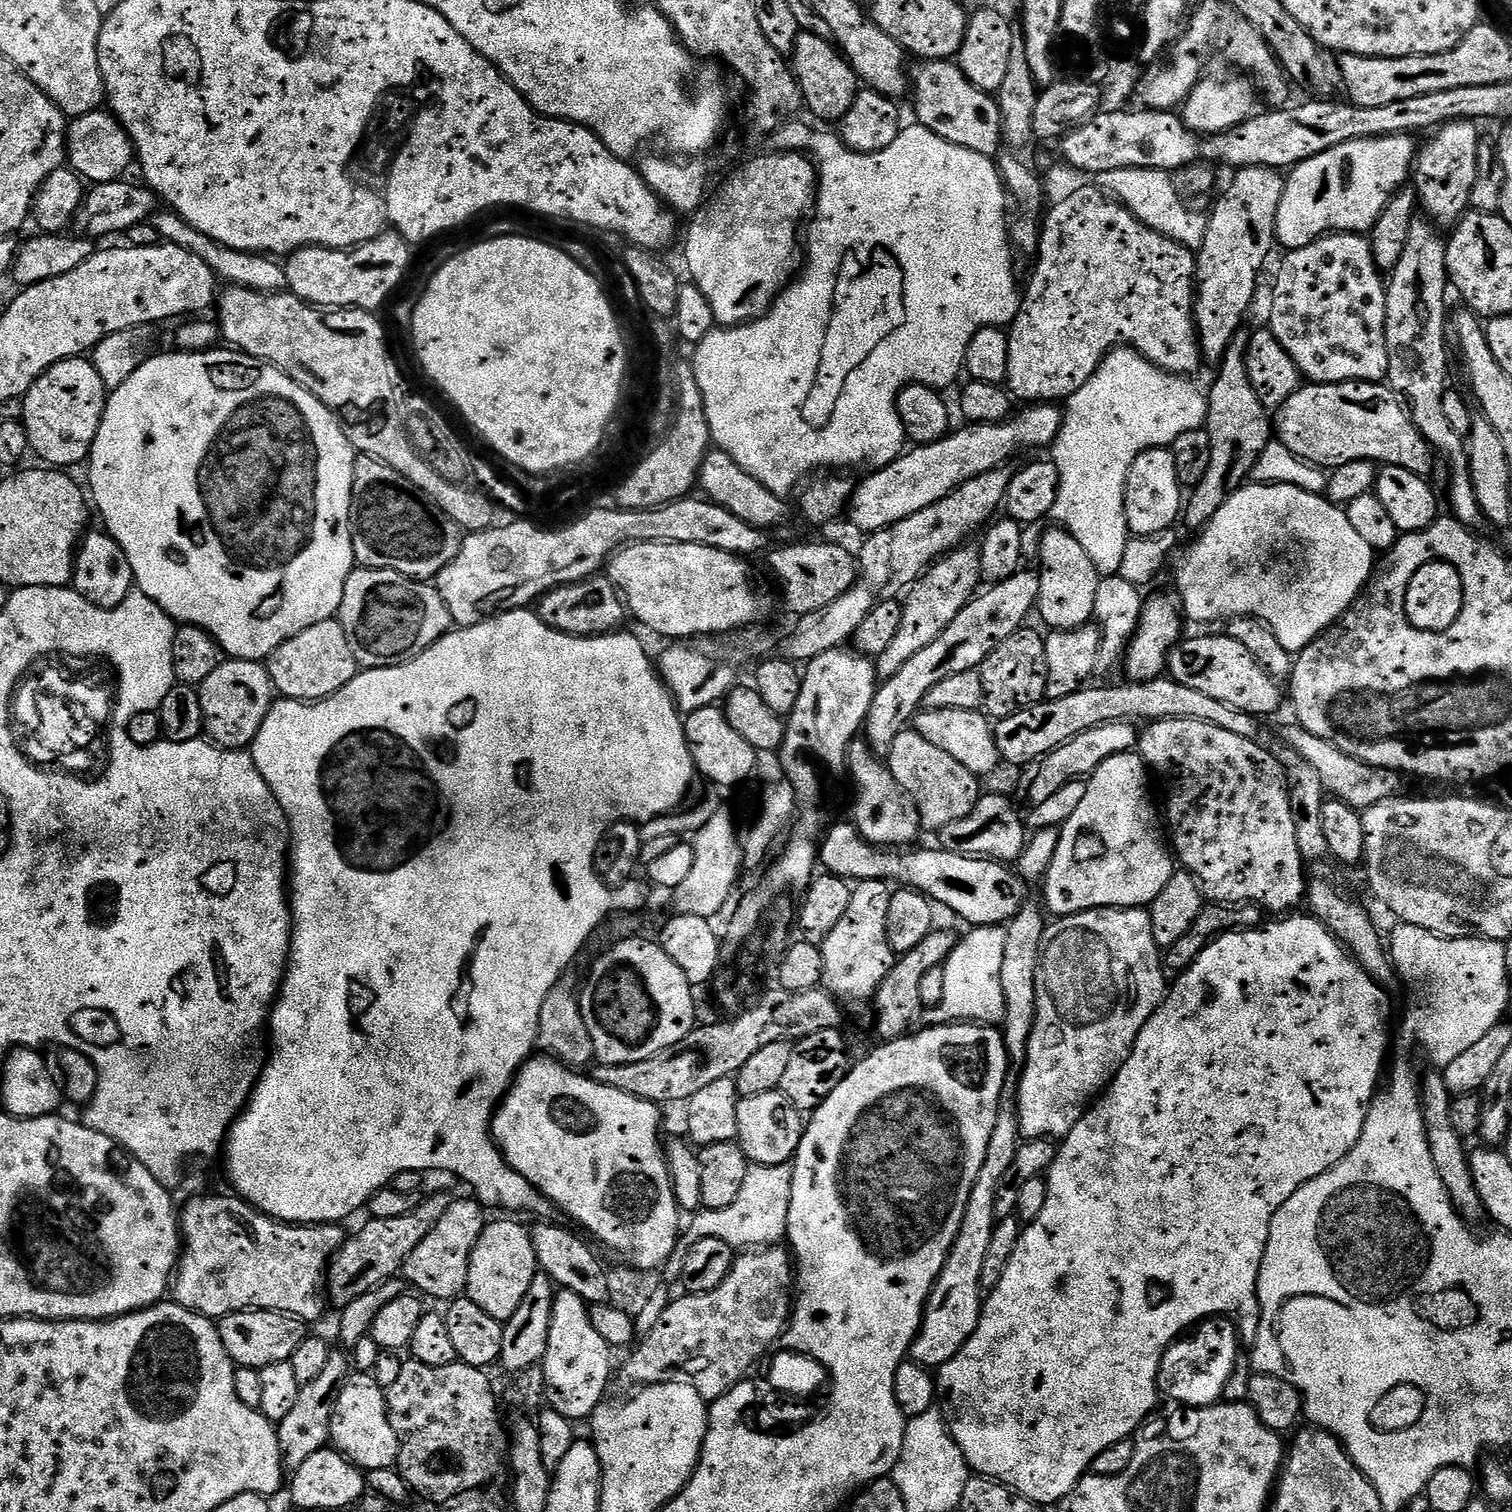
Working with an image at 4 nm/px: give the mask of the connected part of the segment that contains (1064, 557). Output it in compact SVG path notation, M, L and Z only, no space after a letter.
M1052 526L1040 540L1040 589L1035 611L1049 625L1049 629L1065 632L1089 623L1095 614L1095 595L1101 579L1100 572L1090 562L1086 550L1066 529Z

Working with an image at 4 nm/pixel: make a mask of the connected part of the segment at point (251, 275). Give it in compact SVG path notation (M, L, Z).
M171 210L157 211L156 215L152 217L150 224L156 229L161 241L198 254L208 266L218 273L219 279L221 281L228 280L224 282L227 282L229 285L250 288L259 292L282 292L288 288L284 264L281 261L276 261L279 259L273 258L271 255L234 250L230 246L214 242L214 238L194 230L194 226L187 224L179 214Z

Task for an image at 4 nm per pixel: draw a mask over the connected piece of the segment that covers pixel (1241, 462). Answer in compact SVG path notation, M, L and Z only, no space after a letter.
M1241 330L1234 334L1223 360L1215 369L1216 381L1212 389L1207 389L1208 418L1206 431L1210 434L1210 470L1206 470L1206 478L1191 489L1189 498L1182 508L1183 523L1188 523L1195 530L1203 529L1210 518L1233 492L1251 477L1254 466L1260 461L1260 455L1268 444L1274 440L1274 424L1270 419L1269 409L1258 402L1258 394L1254 394L1254 386L1250 386L1250 374L1246 372L1244 355L1248 349L1249 333Z

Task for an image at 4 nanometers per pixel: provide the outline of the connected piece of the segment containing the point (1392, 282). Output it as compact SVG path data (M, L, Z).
M1417 214L1410 222L1410 234L1406 238L1402 258L1398 258L1398 262L1392 267L1386 280L1386 354L1390 354L1386 384L1406 405L1414 426L1418 428L1432 448L1453 464L1452 485L1448 488L1448 500L1452 503L1451 515L1459 520L1465 528L1476 530L1479 529L1479 524L1485 523L1485 519L1478 506L1478 498L1474 494L1471 475L1466 471L1468 467L1466 440L1465 437L1458 434L1458 430L1454 430L1454 426L1450 426L1444 405L1444 393L1450 388L1450 384L1448 384L1448 344L1450 348L1448 292L1450 293L1450 281L1446 266L1447 249L1445 233L1433 224L1427 215Z

